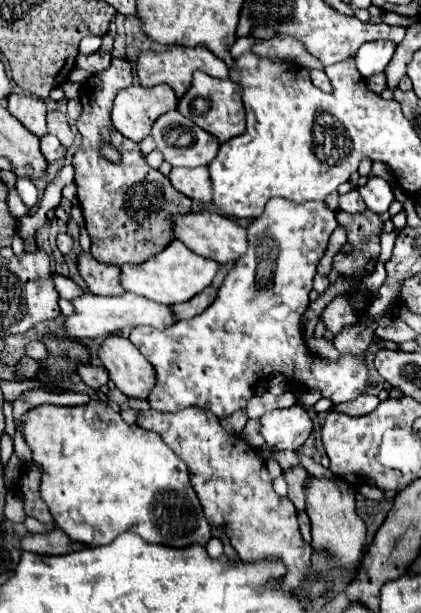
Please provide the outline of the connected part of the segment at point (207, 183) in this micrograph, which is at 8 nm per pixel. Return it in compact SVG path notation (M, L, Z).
M206 166L200 168L172 168L170 172L172 186L184 196L200 202L212 200L212 180Z

